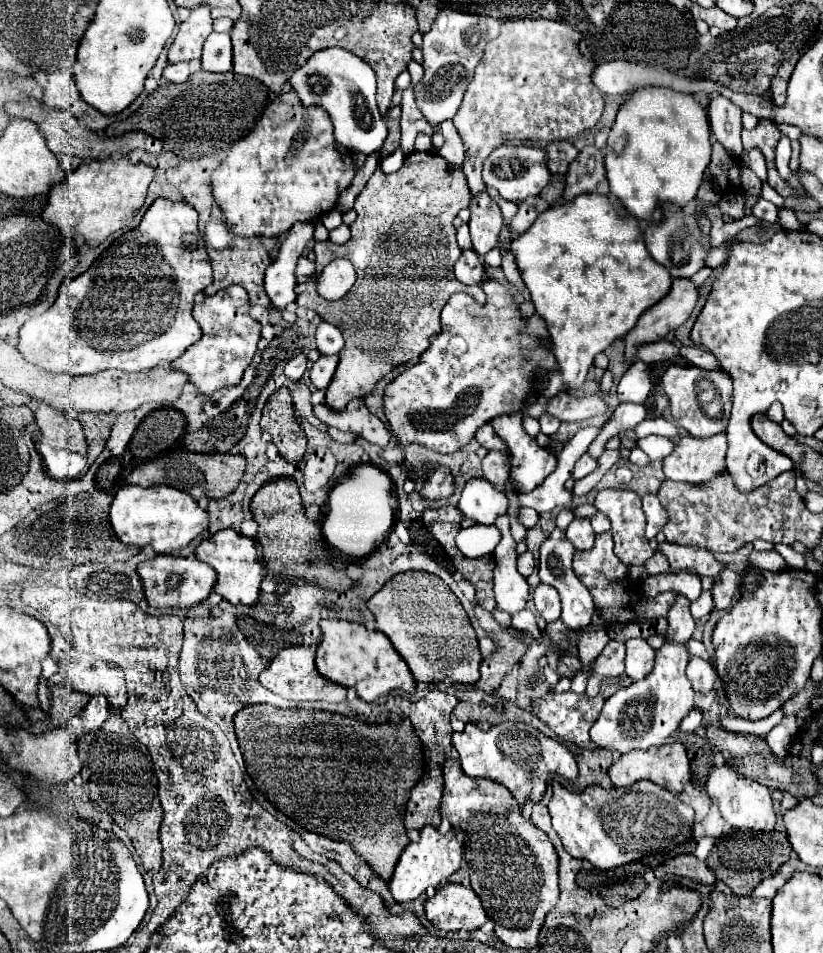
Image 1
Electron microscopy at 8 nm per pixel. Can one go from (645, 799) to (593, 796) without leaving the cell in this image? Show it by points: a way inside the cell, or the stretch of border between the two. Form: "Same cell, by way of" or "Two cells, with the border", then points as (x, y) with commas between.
Same cell, by way of (619, 802)

